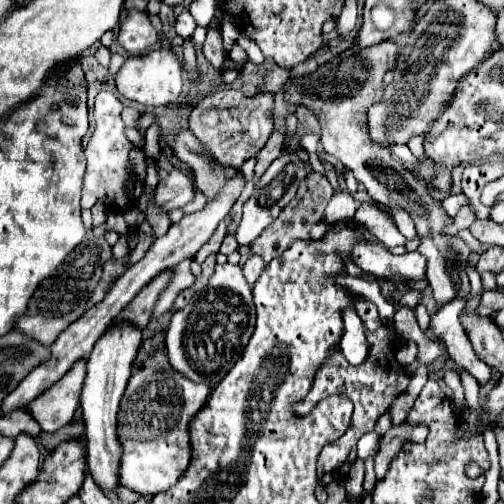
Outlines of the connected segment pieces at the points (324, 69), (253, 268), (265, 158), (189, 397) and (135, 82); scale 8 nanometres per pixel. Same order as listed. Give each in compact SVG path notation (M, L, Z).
M382 41L370 47L350 47L328 63L318 67L308 75L292 73L290 81L284 87L284 101L290 105L304 105L316 113L316 119L322 127L322 145L324 151L342 161L344 167L352 169L356 181L364 183L368 195L380 205L392 205L408 211L416 223L422 243L418 251L428 259L428 281L434 293L438 307L452 299L466 299L470 295L470 281L466 275L464 261L468 259L468 245L458 237L444 235L446 211L440 203L432 199L426 191L426 183L410 175L410 171L398 161L392 159L390 149L378 147L368 141L366 127L366 109L382 99L384 91L384 73L396 65L396 45Z
M254 255L254 257L250 257L246 261L246 265L244 265L244 277L246 277L246 281L248 281L250 287L254 287L254 283L258 281L258 275L262 271L264 271L264 261L258 255Z
M274 131L272 137L268 139L268 143L264 145L264 149L256 157L256 173L258 175L262 175L270 167L270 163L280 157L282 143L284 143L284 133L282 131Z
M156 351L154 355L142 361L140 371L132 373L132 377L128 379L128 387L122 395L120 413L118 413L118 439L122 441L122 459L120 459L118 475L122 487L128 487L144 497L152 497L174 487L174 483L180 479L180 475L186 471L190 463L188 423L204 407L206 399L210 397L210 391L212 385L194 383L186 379L182 373L174 371L174 367L170 367L166 351Z
M168 47L152 51L148 55L142 55L138 59L126 59L124 65L120 67L120 71L114 75L116 81L116 89L122 97L126 97L128 101L146 105L146 107L162 107L162 105L170 105L180 97L182 91L182 65L178 61L178 57L174 55L174 51L170 51Z

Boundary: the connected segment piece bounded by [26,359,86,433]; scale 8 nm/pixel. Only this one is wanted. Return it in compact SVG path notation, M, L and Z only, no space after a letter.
M80 359L74 367L50 389L46 389L34 403L26 405L26 411L38 419L38 425L46 433L54 433L72 421L72 415L80 403L80 391L86 375L86 361Z

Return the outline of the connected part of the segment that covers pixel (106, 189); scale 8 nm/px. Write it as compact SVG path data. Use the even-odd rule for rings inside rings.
M102 91L96 97L96 131L86 147L86 175L84 175L84 187L92 191L100 203L108 205L110 209L124 209L130 203L126 181L132 175L132 161L130 161L130 149L132 143L124 135L124 123L122 123L122 103L108 91Z

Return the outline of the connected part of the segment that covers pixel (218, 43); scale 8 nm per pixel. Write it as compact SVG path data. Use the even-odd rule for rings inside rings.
M208 27L208 37L204 43L204 55L214 65L214 69L222 71L222 65L226 63L226 55L222 49L222 37L220 37L220 31L216 31L212 27Z

